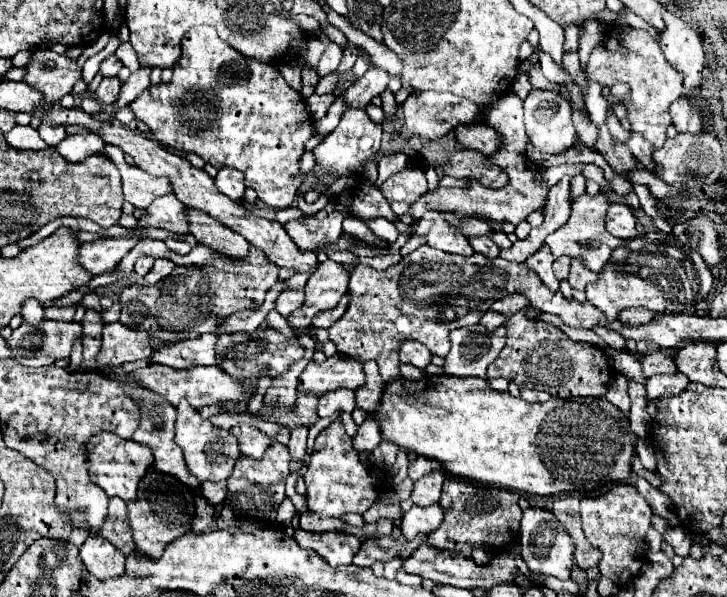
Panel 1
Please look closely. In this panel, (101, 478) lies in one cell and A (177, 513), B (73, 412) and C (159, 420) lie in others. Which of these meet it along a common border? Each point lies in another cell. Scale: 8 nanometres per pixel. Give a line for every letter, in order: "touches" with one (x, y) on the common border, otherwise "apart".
A: touches (138, 486)
B: touches (87, 458)
C: touches (148, 448)

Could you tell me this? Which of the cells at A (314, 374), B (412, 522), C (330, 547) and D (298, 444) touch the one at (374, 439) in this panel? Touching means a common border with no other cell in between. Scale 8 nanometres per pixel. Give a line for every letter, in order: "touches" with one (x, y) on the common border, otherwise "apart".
A: apart
B: apart
C: apart
D: apart

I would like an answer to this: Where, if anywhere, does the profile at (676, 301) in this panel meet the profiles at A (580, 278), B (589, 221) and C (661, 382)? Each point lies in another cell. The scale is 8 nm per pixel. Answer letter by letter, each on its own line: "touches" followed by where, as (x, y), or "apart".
A: touches (591, 282)
B: touches (610, 256)
C: apart

